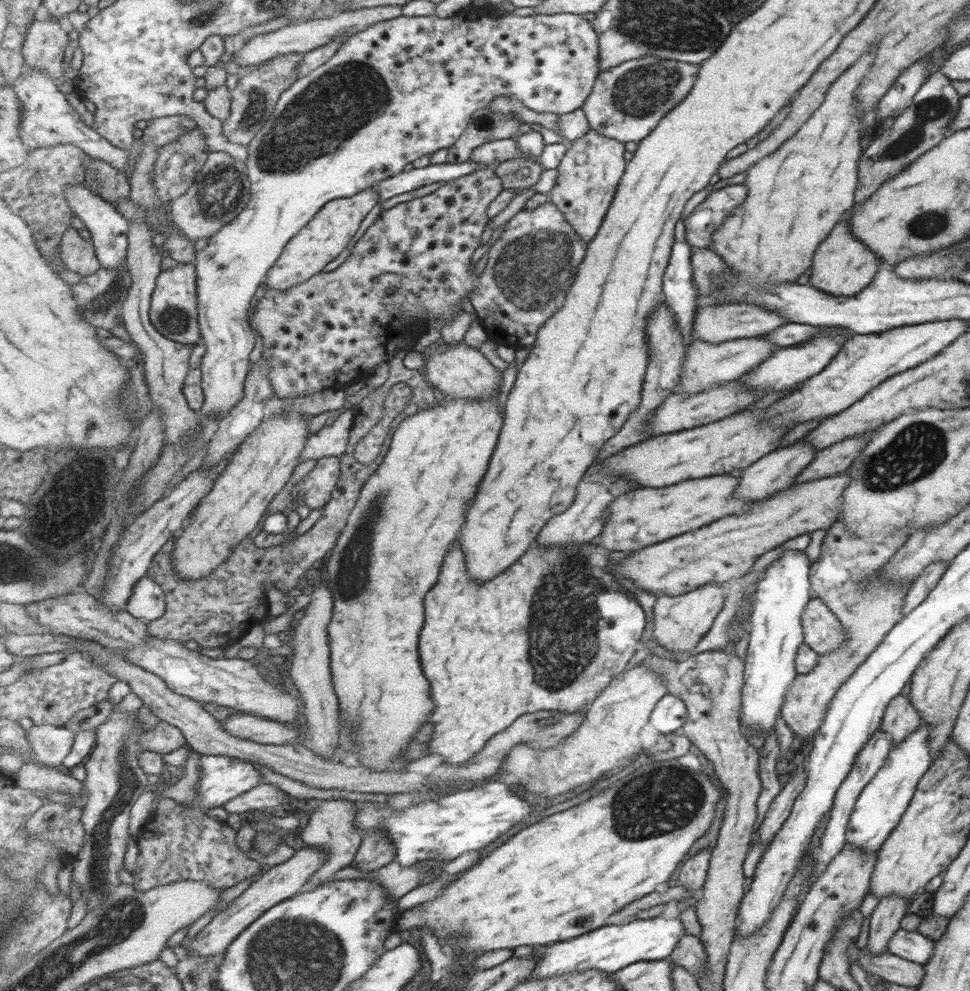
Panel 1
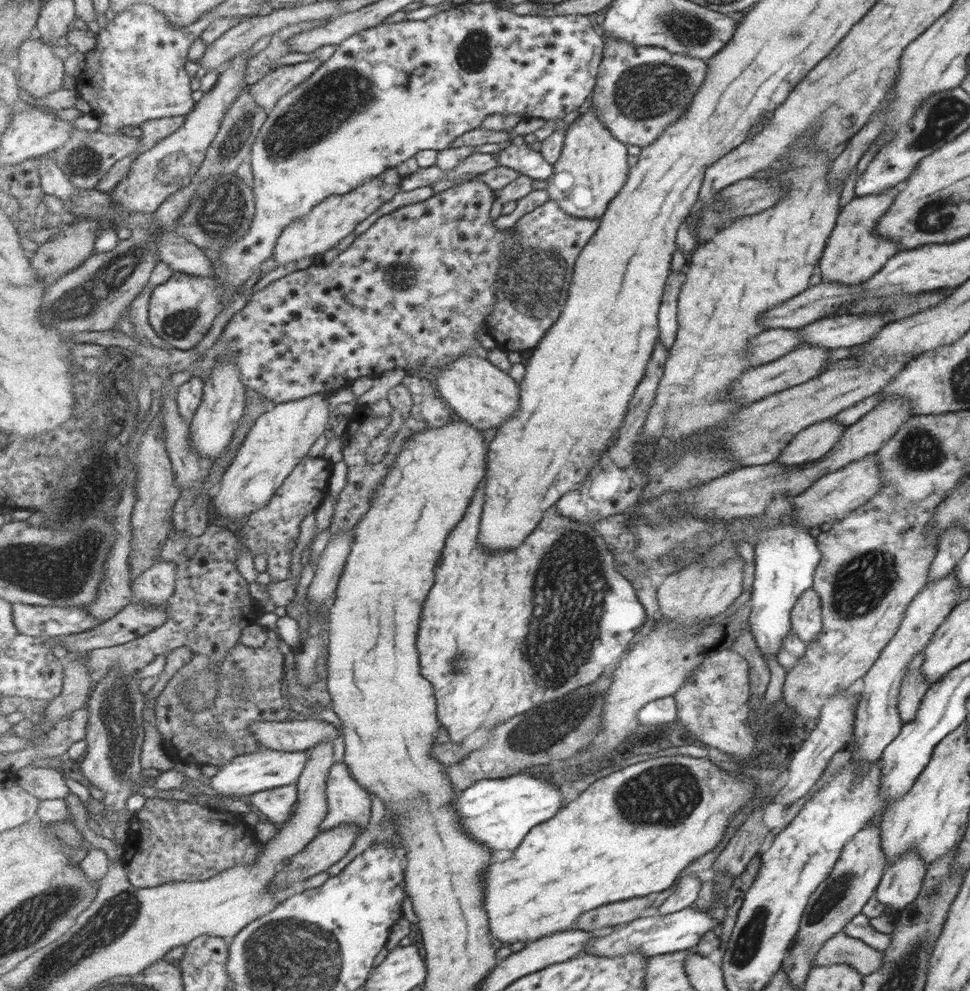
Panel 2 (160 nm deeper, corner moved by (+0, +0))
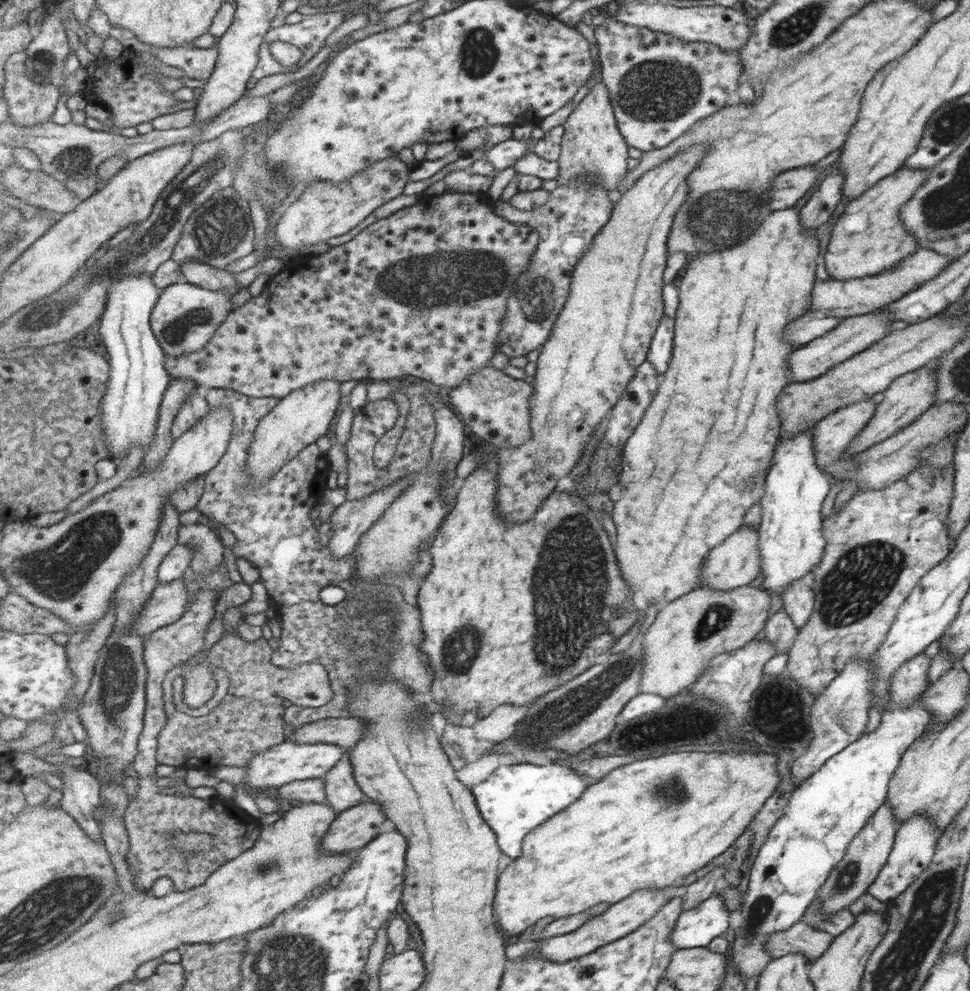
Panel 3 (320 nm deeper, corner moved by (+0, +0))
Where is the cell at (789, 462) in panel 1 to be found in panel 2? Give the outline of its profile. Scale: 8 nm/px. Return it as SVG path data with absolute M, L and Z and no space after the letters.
M832 419L820 420L812 427L805 428L787 444L773 464L781 466L799 466L822 459L844 435L845 426L832 422Z

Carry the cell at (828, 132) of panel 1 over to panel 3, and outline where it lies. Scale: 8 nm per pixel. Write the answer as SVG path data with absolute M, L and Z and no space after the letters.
M792 207L771 211L765 220L755 228L755 234L749 234L735 246L725 250L715 250L713 253L701 254L687 262L678 275L678 307L674 316L674 333L672 338L671 358L666 371L658 384L657 390L637 427L627 438L622 448L621 473L618 476L620 488L619 500L612 502L610 516L615 526L616 557L621 562L621 575L624 584L628 585L631 597L637 592L643 594L647 604L667 602L687 595L700 584L700 572L704 566L707 554L720 543L724 543L730 535L735 534L742 526L743 517L748 508L759 502L764 495L763 473L768 469L768 461L780 435L780 416L776 402L780 393L788 386L788 358L794 351L794 346L785 340L785 330L790 322L799 319L808 311L811 303L811 286L813 286L813 268L817 256L817 240L813 238L815 228L804 228L800 224L801 209Z

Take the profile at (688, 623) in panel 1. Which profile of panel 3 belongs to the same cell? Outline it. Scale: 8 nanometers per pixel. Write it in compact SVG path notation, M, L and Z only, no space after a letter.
M747 525L728 537L708 552L704 559L704 566L700 572L698 587L709 587L716 591L731 591L732 588L748 585L760 574L760 549L758 532L749 530Z

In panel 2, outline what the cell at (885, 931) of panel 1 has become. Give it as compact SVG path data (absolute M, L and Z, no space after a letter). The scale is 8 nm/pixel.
M909 851L897 858L895 863L891 863L885 867L883 879L876 888L874 898L884 907L884 914L895 916L904 913L905 909L913 902L919 894L923 886L925 871L927 870L924 860L915 851Z

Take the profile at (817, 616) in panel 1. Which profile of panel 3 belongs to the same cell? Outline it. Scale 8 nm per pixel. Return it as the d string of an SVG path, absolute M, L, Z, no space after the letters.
M809 570L803 578L797 579L783 592L782 609L789 616L797 630L807 624L809 614L813 610L815 598L812 589L813 583L813 575Z

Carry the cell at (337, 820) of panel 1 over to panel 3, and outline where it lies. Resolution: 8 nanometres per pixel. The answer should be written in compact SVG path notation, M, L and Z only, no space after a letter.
M345 752L336 767L333 767L325 776L329 806L338 814L353 805L358 805L370 798L361 790L354 777L352 756Z

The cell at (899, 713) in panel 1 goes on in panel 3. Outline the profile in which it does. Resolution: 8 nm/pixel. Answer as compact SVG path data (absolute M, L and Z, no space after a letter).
M923 653L907 660L893 674L890 704L899 708L908 707L928 688L929 657Z

